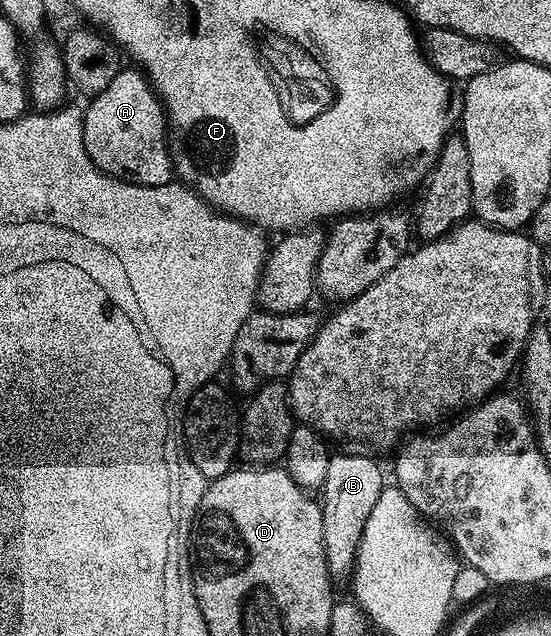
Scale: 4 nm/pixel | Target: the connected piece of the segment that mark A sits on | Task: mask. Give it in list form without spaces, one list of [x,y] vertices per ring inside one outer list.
[[[123,68],[113,78],[112,84],[104,88],[104,92],[93,95],[89,99],[90,107],[85,107],[82,116],[84,128],[84,148],[103,174],[111,174],[113,178],[119,178],[132,184],[141,186],[163,186],[175,177],[174,162],[170,159],[170,144],[168,141],[168,123],[166,111],[161,98],[154,93],[154,87],[150,85],[150,79],[142,73],[141,69]]]

